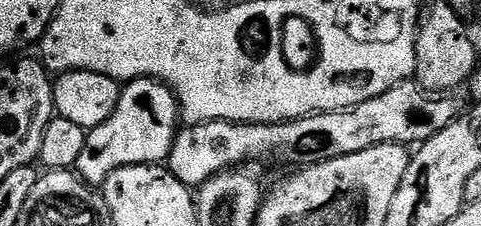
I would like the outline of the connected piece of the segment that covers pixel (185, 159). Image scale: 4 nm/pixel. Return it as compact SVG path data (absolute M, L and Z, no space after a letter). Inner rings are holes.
M410 79L401 85L391 87L391 91L383 91L383 95L375 95L375 99L367 99L367 103L359 103L350 109L340 109L334 113L313 113L309 117L300 117L297 121L278 121L272 125L243 125L236 121L208 121L206 125L185 125L178 132L169 152L167 168L184 185L200 187L212 177L218 177L226 169L244 166L244 161L286 161L289 167L317 165L320 161L339 159L343 155L355 155L359 151L367 151L367 147L380 145L420 146L421 142L439 135L439 131L447 128L459 116L459 108L449 95L434 95Z

